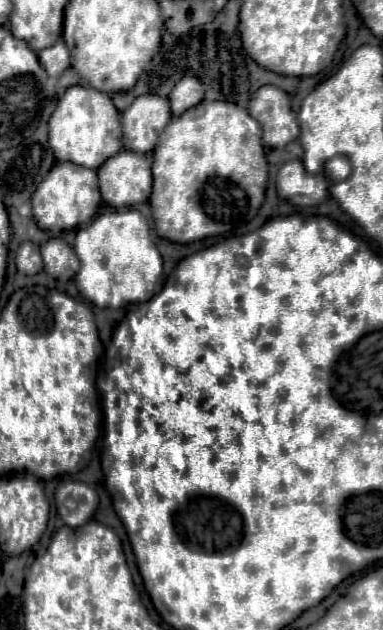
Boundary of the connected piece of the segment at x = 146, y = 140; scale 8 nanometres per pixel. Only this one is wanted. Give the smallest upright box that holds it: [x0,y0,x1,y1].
[122,94,170,154]

